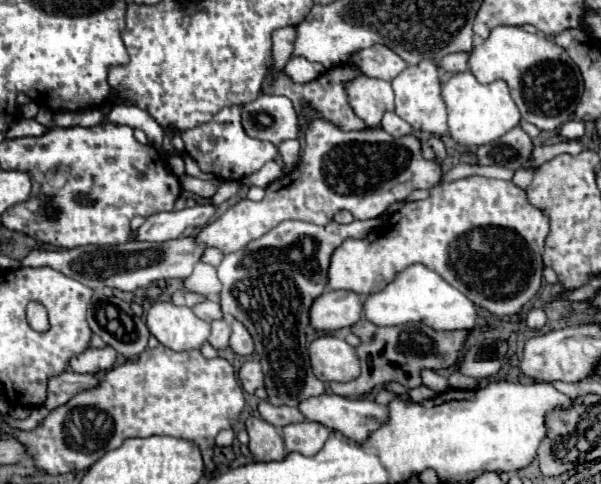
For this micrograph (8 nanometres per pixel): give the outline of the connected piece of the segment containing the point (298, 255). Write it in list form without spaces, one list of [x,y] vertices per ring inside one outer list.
[[[380,218],[354,220],[352,224],[330,222],[326,226],[286,220],[262,238],[224,256],[218,266],[218,278],[222,280],[220,306],[224,314],[234,316],[252,332],[270,404],[298,406],[302,400],[326,392],[326,384],[316,380],[308,360],[306,328],[310,326],[310,306],[328,286],[332,252],[348,238],[364,238],[378,224]]]

